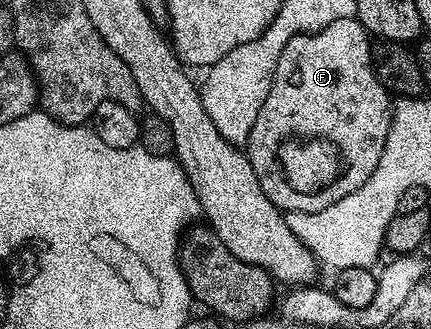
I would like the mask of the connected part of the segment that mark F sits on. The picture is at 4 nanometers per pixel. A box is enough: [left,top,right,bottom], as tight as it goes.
[247,16,394,213]

